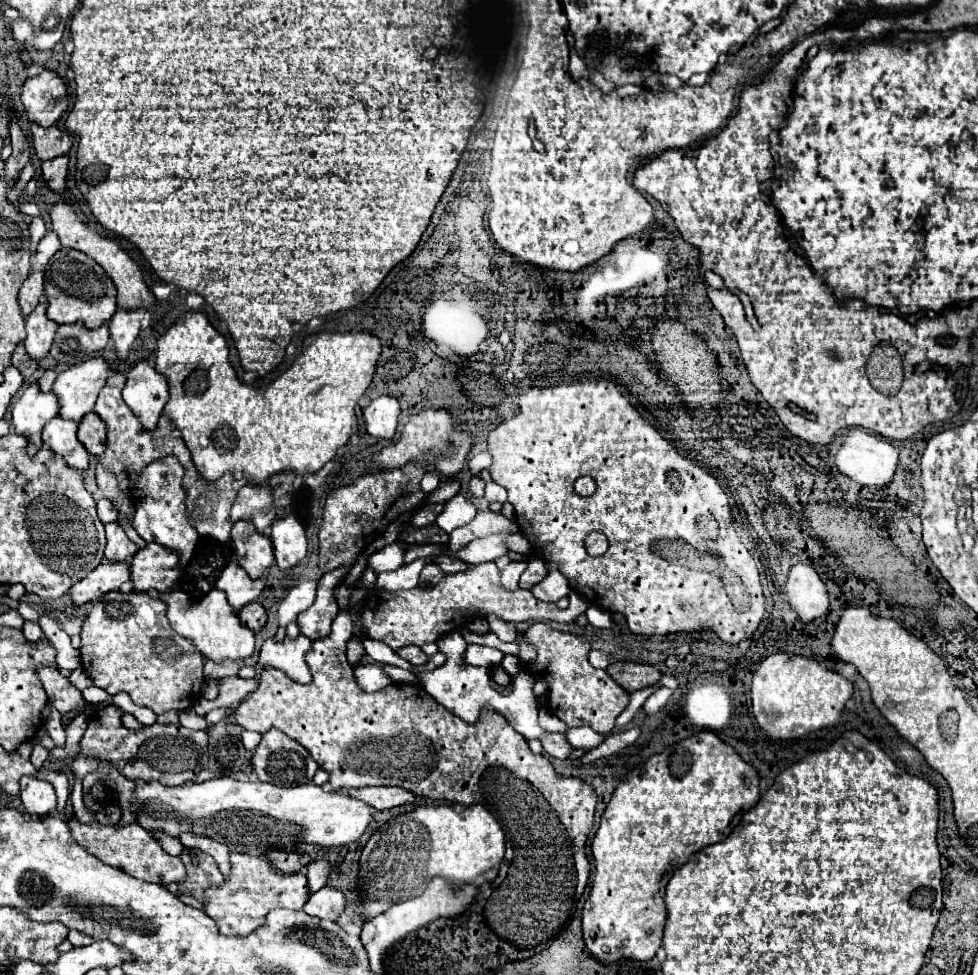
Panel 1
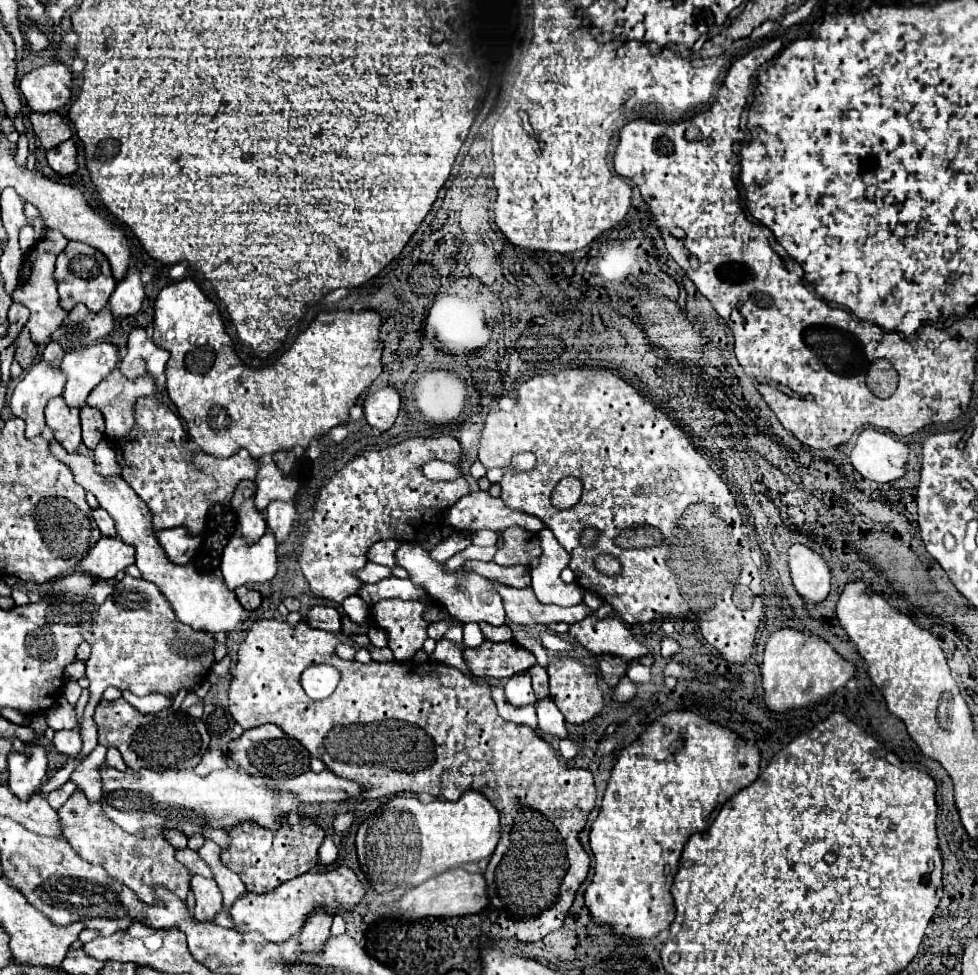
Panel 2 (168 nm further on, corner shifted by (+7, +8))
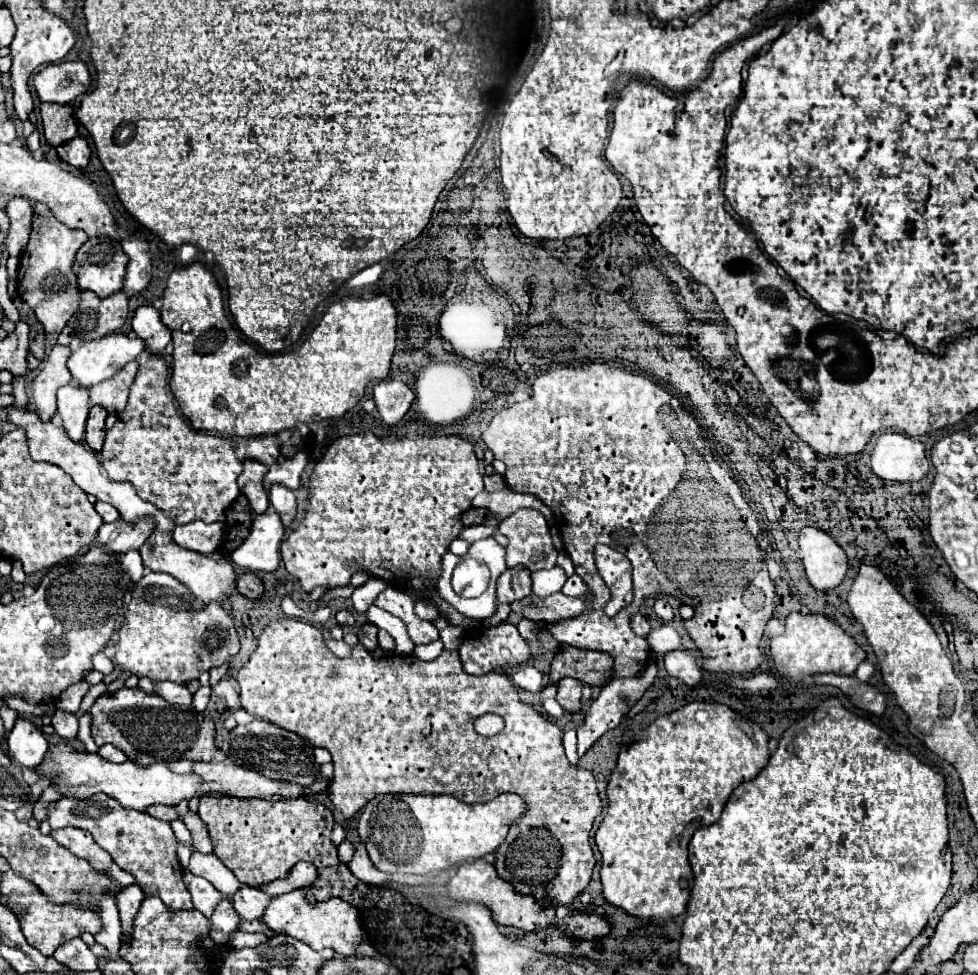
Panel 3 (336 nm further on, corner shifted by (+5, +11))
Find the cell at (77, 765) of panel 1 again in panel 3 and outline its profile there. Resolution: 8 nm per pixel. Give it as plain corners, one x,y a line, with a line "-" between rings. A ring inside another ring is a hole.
55,711
55,715
51,717
51,725
55,727
57,735
63,737
65,741
73,741
77,737
77,717
73,713
65,713
65,711

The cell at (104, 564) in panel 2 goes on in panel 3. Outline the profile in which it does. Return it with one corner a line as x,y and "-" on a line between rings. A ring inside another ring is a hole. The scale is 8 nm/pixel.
151,517
137,519
137,523
127,523
123,519
117,519
113,523
101,525
97,541
101,547
107,547
113,553
125,553
129,549
139,549
147,541
153,527
155,519

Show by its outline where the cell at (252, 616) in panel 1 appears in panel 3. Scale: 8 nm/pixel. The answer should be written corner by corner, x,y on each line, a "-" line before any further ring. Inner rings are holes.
241,573
237,577
237,589
239,589
241,595
245,595
249,599
257,599
257,597
263,595
263,583
253,573

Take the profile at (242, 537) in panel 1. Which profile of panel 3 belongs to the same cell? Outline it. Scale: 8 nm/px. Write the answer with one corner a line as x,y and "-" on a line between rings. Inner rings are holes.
253,459
243,461
243,473
239,477
239,489
249,499
251,509
255,513
265,513
269,509
269,495
267,495
267,489
263,487
265,473
267,473
267,465
253,461

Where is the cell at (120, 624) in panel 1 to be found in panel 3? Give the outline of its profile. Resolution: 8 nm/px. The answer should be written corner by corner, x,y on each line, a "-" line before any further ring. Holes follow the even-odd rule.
149,573
139,583
135,583
133,599
127,607
127,617
121,629
117,631
117,653
113,657
115,665
121,665
123,671
131,671
137,677
149,677
153,681
173,681
173,683
189,683
199,679
203,671
211,671
213,667
221,667
229,657
239,653
239,635
235,631
233,613
223,607
223,603
213,601
209,605
199,603
197,597
175,577
167,573

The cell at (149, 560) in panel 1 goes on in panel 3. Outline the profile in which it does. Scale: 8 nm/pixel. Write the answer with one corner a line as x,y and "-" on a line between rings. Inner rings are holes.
191,521
187,525
177,525
173,539
185,549
197,553
213,553
223,541
223,531
225,525
221,521
209,525
205,521

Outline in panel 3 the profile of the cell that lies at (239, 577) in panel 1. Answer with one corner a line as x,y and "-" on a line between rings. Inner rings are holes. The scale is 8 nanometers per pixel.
265,511
255,517
249,537
231,553
231,561
245,571
275,571
281,563
285,527
279,513

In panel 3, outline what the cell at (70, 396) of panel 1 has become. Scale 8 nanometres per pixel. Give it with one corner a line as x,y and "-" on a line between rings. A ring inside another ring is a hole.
111,333
97,341
83,343
67,361
73,375
73,383
79,387
93,387
103,379
115,375
123,365
135,361
145,351
145,343
139,337
123,333

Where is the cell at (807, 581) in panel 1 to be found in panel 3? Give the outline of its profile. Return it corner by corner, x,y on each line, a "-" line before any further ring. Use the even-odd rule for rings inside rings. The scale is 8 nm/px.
807,525
799,533
799,547
803,553
803,565
809,583
819,589
837,587
849,567
849,559
839,543
819,527

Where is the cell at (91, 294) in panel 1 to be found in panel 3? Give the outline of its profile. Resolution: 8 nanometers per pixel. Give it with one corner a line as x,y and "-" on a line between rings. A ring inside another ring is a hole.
95,237
77,251
75,271
81,291
93,291
99,297
109,297
123,289
129,257
123,253
119,243
121,241
111,237

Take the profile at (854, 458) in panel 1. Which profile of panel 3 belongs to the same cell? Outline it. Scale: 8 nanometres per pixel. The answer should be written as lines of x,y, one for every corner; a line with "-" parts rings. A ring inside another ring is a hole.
891,431
877,439
871,455
871,469
881,479
911,483
929,475
931,461
925,457
925,443
905,433

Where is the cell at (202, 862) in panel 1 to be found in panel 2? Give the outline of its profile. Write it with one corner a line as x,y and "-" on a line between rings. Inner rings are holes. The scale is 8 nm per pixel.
195,874
191,878
191,890
195,896
195,908
193,908
195,918
213,920
213,916
223,908
223,898
221,898
217,882
213,878

